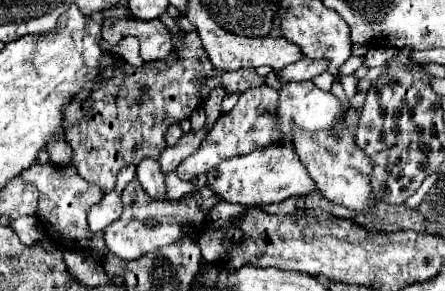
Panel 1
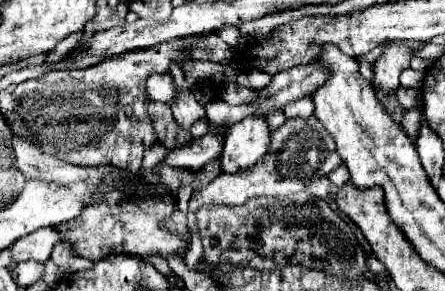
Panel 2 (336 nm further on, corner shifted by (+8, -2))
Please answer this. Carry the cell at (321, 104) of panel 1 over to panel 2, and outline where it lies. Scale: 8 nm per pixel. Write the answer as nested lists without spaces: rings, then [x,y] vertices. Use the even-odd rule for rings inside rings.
[[[248,116],[228,128],[220,156],[220,170],[238,172],[240,168],[250,168],[266,154],[268,146],[270,130],[266,120],[260,116]]]

